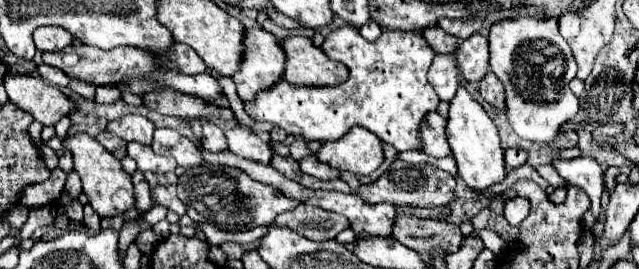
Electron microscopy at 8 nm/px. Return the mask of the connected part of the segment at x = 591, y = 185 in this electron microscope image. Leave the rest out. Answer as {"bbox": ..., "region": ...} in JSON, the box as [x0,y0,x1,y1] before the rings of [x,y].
{"bbox":[552,157,604,217],"region":[[[578,157],[578,159],[556,159],[552,161],[552,167],[564,177],[568,185],[580,187],[584,193],[588,193],[592,205],[590,211],[594,217],[600,213],[600,197],[604,191],[604,179],[602,179],[602,167],[588,157]]]}

